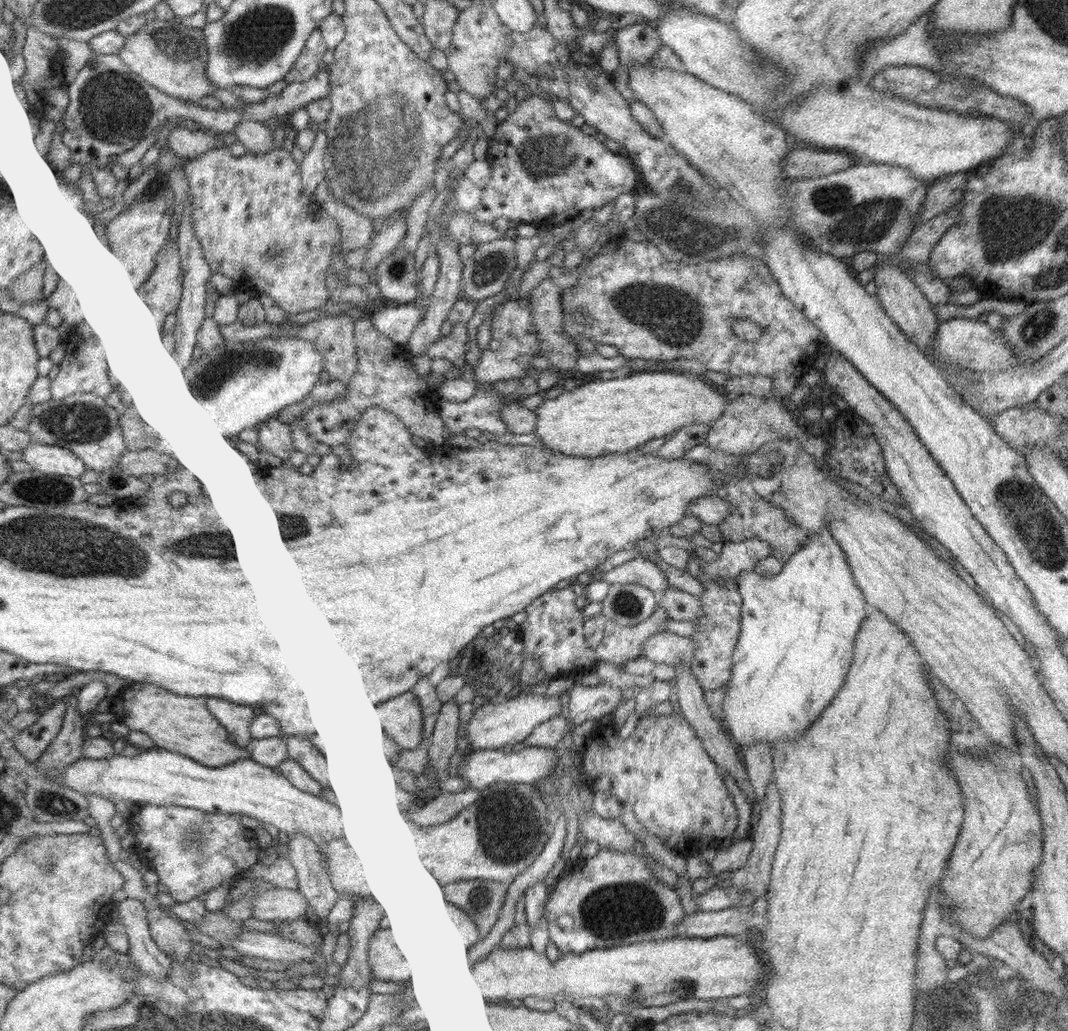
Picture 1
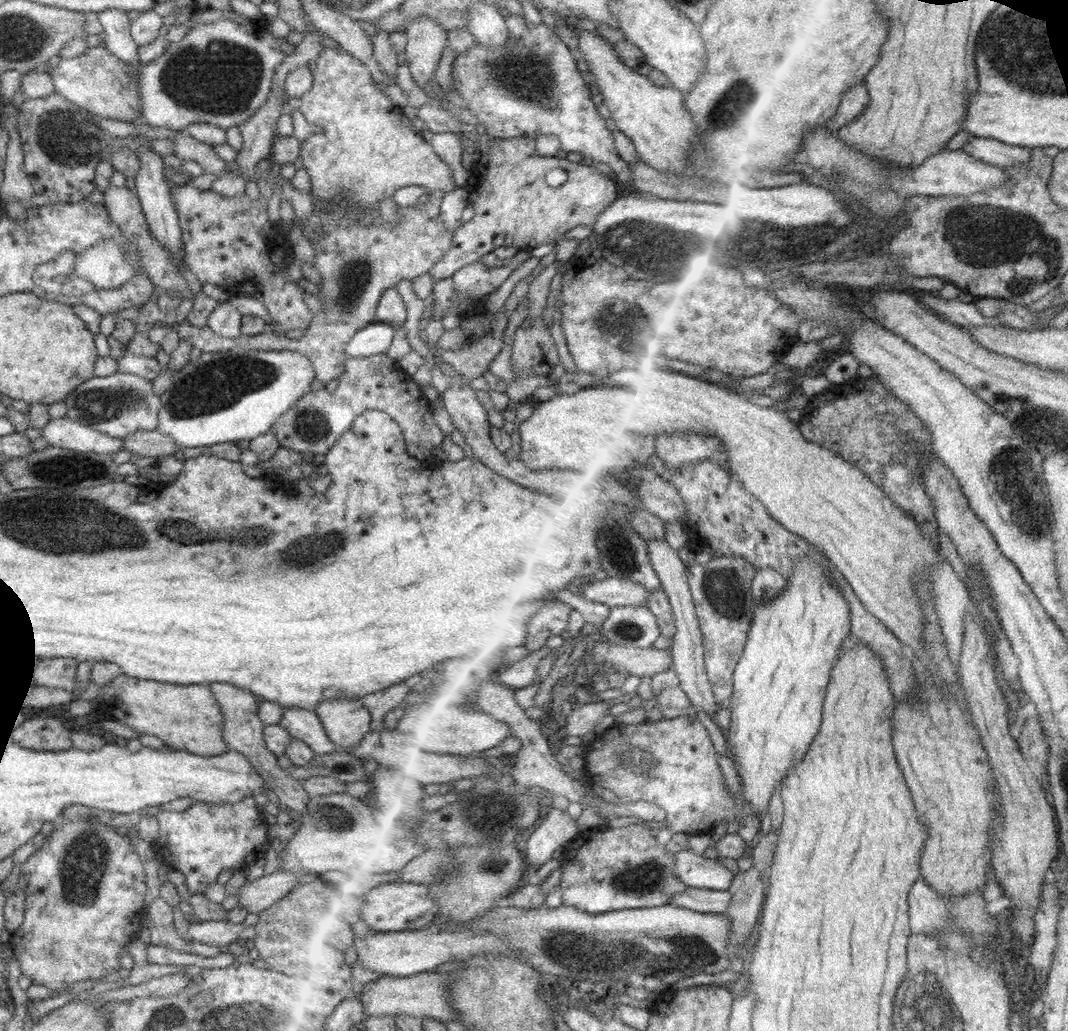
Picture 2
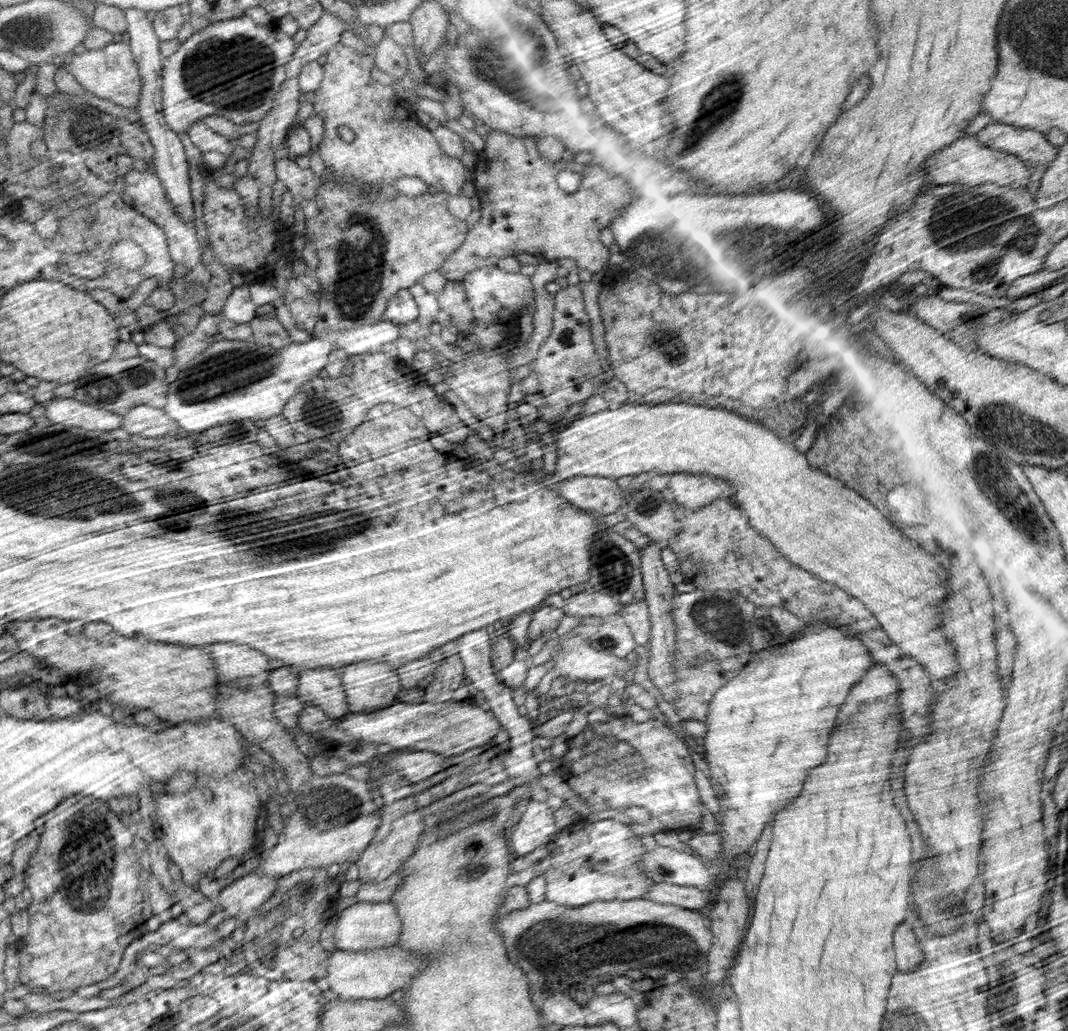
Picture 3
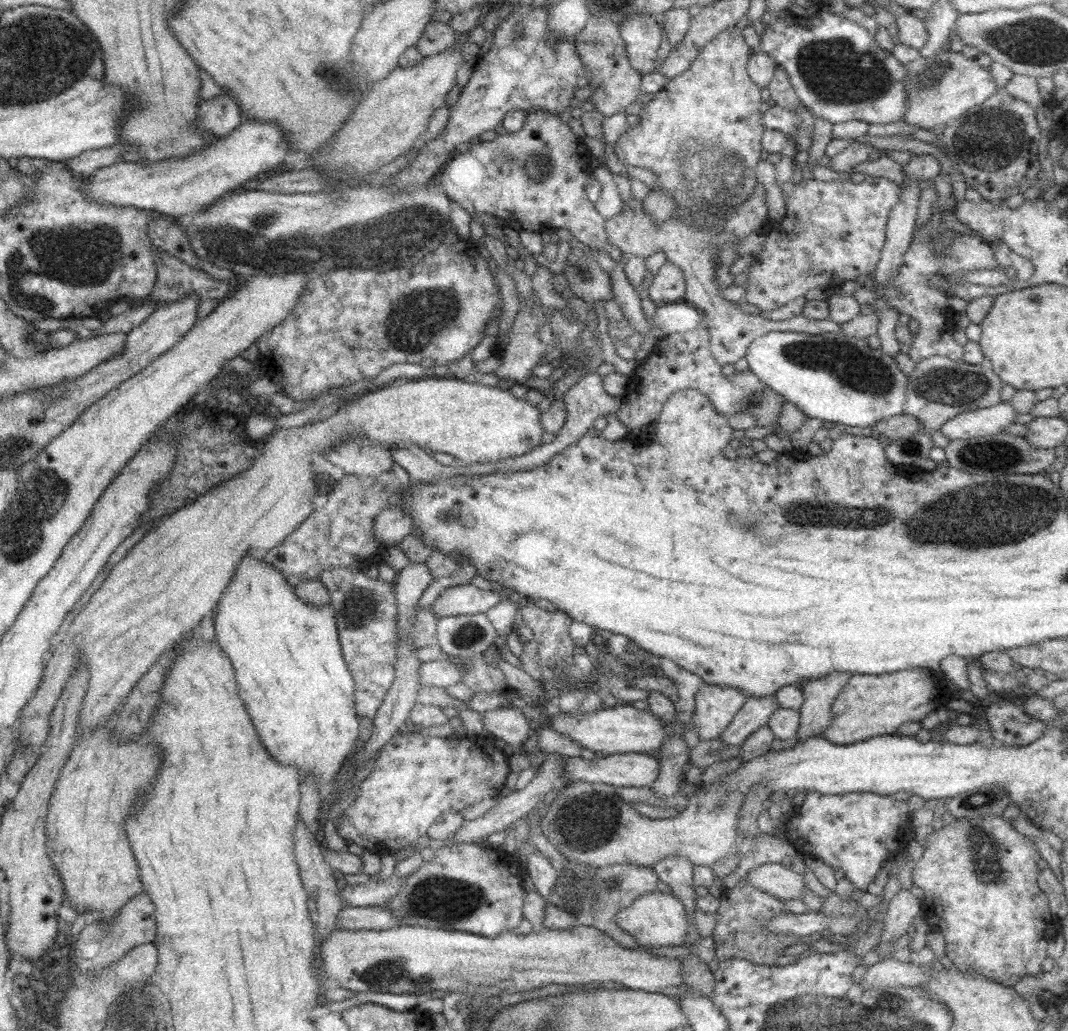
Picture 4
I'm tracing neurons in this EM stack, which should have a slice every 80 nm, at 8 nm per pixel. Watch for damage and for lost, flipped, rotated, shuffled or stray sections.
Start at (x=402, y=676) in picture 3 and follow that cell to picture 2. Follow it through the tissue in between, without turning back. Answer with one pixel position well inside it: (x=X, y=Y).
(x=380, y=703)

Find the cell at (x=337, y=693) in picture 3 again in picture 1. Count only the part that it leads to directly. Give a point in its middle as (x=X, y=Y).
(x=300, y=749)

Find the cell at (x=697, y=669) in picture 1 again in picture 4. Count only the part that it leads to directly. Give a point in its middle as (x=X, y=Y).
(x=365, y=609)

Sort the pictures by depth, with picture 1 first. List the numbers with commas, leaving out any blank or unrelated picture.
1, 4, 2, 3

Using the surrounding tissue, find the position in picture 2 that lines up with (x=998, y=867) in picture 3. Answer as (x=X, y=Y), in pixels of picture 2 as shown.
(x=1001, y=813)

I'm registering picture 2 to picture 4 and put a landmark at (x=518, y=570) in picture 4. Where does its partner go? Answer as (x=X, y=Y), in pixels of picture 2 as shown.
(x=565, y=567)

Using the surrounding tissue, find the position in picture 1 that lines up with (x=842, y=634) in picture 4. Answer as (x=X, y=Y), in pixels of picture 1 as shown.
(x=214, y=659)

